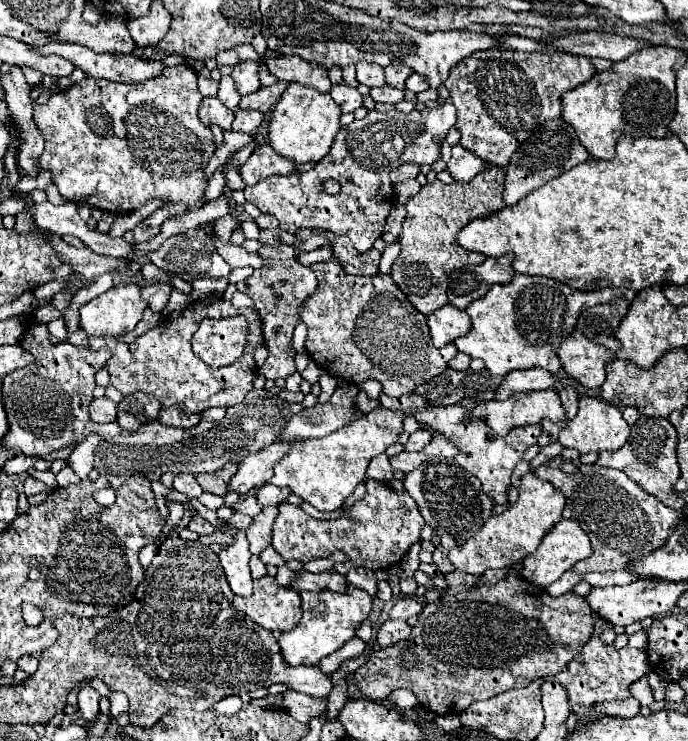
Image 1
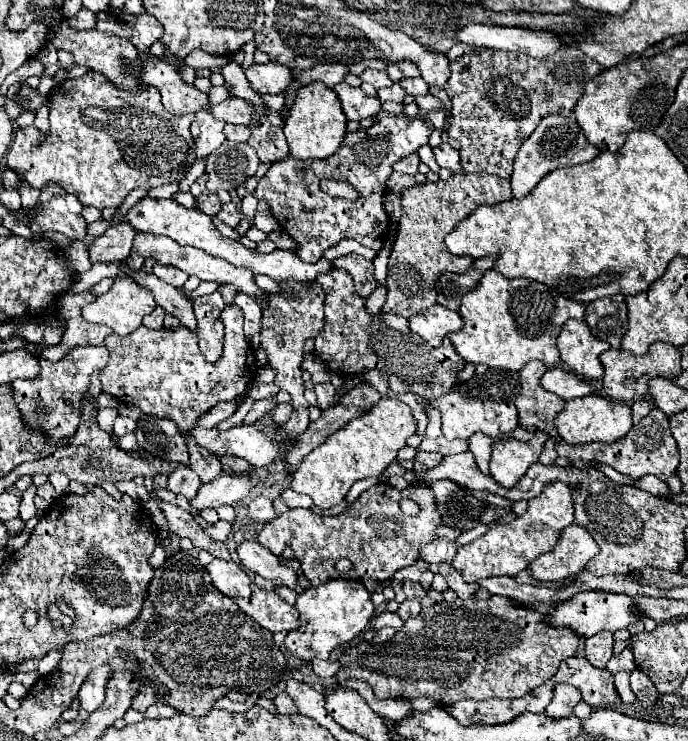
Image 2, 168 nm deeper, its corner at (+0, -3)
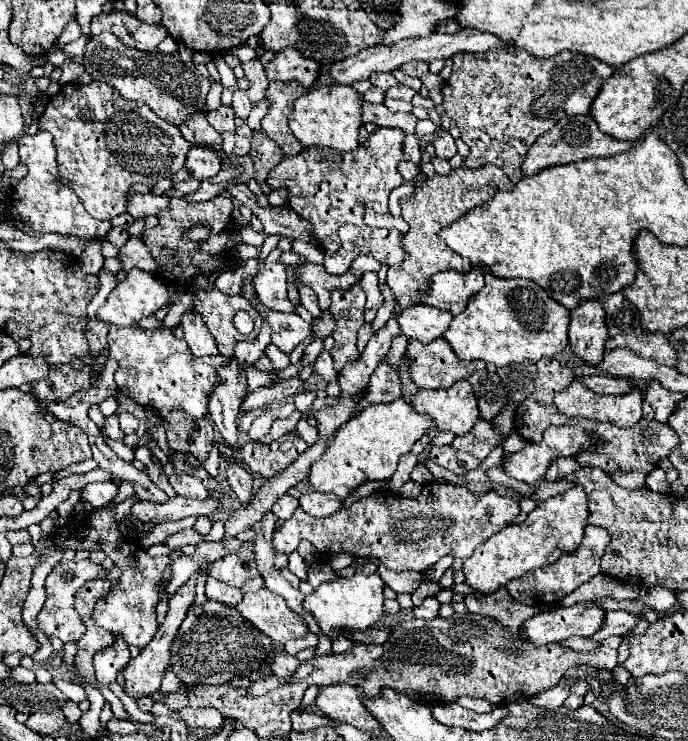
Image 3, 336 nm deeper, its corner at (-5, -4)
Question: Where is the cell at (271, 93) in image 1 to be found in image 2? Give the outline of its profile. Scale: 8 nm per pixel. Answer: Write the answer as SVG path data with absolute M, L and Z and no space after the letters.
M226 99L218 105L212 105L212 113L216 119L234 125L248 125L250 123L250 103L246 99Z

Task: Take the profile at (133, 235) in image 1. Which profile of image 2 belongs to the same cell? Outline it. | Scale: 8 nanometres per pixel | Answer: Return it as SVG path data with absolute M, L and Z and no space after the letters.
M120 223L114 227L108 227L108 231L94 241L90 247L90 261L92 263L112 263L112 261L124 261L130 253L130 245L136 237L136 229L130 223Z

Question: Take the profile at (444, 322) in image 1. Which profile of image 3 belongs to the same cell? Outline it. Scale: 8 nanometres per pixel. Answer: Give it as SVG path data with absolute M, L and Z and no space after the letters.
M415 304L397 314L397 324L403 336L419 340L421 344L429 344L431 340L443 336L449 328L453 316L451 312L443 312L439 308L431 308L425 304Z

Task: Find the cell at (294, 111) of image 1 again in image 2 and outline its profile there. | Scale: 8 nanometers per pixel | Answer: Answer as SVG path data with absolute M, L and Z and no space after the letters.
M324 83L304 85L296 91L290 115L284 121L284 135L290 155L296 159L328 159L336 153L346 133L346 115L340 109L340 101Z

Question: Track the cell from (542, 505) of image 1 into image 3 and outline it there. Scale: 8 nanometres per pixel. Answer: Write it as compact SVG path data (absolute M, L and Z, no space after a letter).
M573 486L559 496L539 502L528 514L526 522L517 526L505 526L501 532L487 538L485 544L475 548L471 558L463 560L465 582L483 594L493 594L507 582L521 578L525 572L559 560L563 552L573 552L581 544L587 516L587 496L583 486Z

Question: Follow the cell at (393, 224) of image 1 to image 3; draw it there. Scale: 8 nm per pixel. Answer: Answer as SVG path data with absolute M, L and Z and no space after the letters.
M381 286L381 292L383 292L383 296L385 296L385 304L379 308L375 320L371 322L371 324L373 324L373 332L377 332L377 330L391 318L391 310L393 310L393 294L389 292L387 286Z

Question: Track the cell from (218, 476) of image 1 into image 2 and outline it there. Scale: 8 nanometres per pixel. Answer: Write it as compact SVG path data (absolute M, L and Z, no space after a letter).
M186 435L188 451L190 451L190 469L200 477L202 483L212 483L222 473L222 463L216 455L208 453L206 449L198 447L188 435Z

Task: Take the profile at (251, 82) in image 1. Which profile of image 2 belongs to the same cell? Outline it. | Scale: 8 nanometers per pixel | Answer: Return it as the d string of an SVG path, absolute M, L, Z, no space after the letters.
M268 61L264 65L260 63L254 63L246 69L246 79L250 83L250 87L264 95L264 93L280 93L284 91L292 77L290 77L290 69L282 63L276 63L276 61Z

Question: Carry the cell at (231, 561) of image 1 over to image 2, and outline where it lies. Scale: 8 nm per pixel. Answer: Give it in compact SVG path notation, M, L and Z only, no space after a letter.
M214 559L206 565L206 571L210 571L214 587L222 591L226 597L236 599L250 595L250 577L246 571L242 571L240 563Z

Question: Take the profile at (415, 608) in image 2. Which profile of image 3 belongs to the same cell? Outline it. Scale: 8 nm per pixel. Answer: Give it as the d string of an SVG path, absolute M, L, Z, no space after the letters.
M425 598L421 606L413 608L413 614L415 614L415 618L433 620L433 618L439 616L439 608L441 608L441 604L437 602L437 598Z

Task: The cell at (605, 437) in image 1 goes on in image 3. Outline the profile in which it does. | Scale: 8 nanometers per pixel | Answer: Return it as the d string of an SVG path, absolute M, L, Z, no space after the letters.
M573 378L573 382L563 392L555 394L553 402L559 408L559 412L563 412L565 416L581 416L581 418L589 418L589 420L595 420L595 422L611 422L615 426L627 428L627 426L633 426L637 420L641 420L643 398L637 392L623 394L623 396L597 394L597 392L591 392L587 386L583 386L581 378Z

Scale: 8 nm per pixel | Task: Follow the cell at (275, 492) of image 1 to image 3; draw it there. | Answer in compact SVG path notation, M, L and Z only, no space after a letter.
M309 492L309 494L303 494L299 498L301 502L301 508L315 516L315 518L325 518L325 516L331 516L335 514L337 510L341 510L343 502L341 500L335 500L335 496L327 496L327 494L319 494L319 492Z

